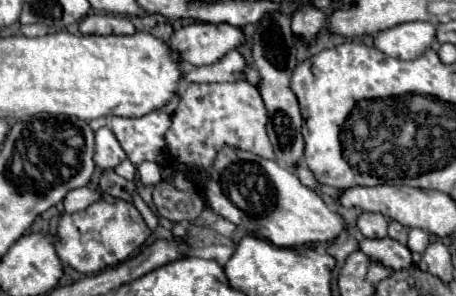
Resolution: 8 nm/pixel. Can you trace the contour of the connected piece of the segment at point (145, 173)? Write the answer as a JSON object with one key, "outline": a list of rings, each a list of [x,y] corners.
{"outline":[[[150,161],[138,165],[138,177],[142,185],[158,185],[160,183],[160,165],[150,163]]]}

